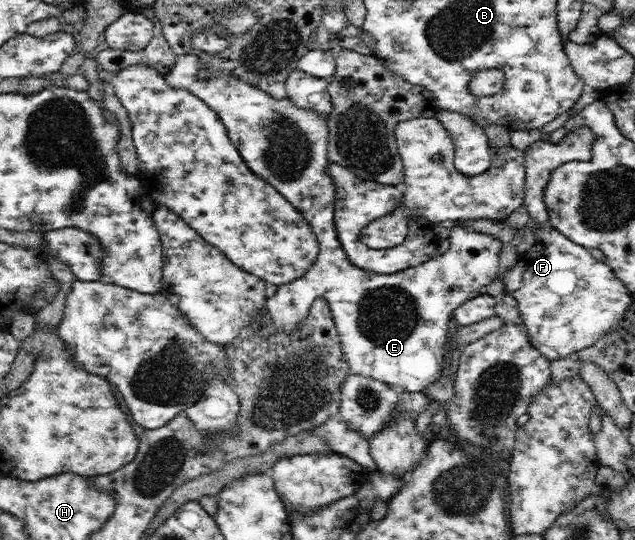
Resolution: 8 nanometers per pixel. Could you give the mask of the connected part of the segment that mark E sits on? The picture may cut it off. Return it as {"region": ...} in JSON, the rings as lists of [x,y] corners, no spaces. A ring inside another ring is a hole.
{"region":[[[197,53],[178,56],[166,75],[166,82],[171,87],[191,91],[219,115],[219,119],[227,127],[229,139],[247,166],[274,186],[305,217],[319,241],[320,251],[313,266],[301,278],[279,285],[274,296],[266,300],[265,307],[271,315],[271,321],[275,323],[275,329],[285,334],[292,333],[307,316],[313,301],[323,298],[329,303],[351,374],[374,378],[390,386],[396,385],[406,393],[423,392],[427,386],[441,378],[443,363],[451,349],[452,327],[449,327],[449,321],[455,308],[459,308],[467,300],[487,294],[487,286],[497,278],[499,252],[503,242],[492,234],[475,231],[473,227],[450,225],[449,249],[418,267],[409,267],[393,274],[379,274],[353,265],[347,258],[335,229],[335,181],[327,173],[327,166],[331,163],[327,158],[328,117],[311,109],[299,108],[288,98],[271,97],[271,93],[241,82],[231,74],[221,74],[217,78],[211,76],[207,80],[199,79],[198,73],[201,70]]]}

